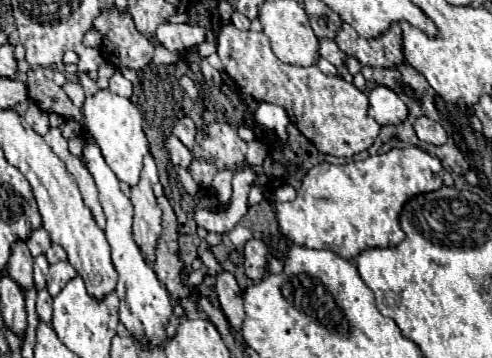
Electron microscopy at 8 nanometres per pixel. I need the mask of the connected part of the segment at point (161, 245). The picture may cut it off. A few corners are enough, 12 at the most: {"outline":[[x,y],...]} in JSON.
{"outline":[[166,198],[162,210],[162,234],[154,260],[148,262],[170,296],[184,298],[180,284],[176,216]]}

